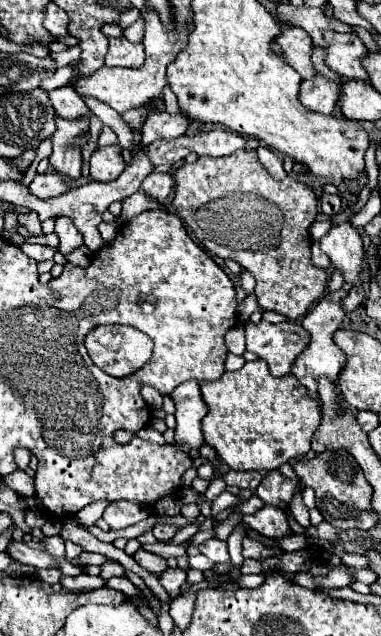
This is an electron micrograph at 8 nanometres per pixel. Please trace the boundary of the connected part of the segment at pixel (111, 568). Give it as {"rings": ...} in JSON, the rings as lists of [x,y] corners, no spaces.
{"rings":[[[107,559],[107,563],[101,565],[101,577],[103,577],[105,581],[112,577],[125,577],[125,569],[123,569],[123,565],[119,565],[117,561]]]}

